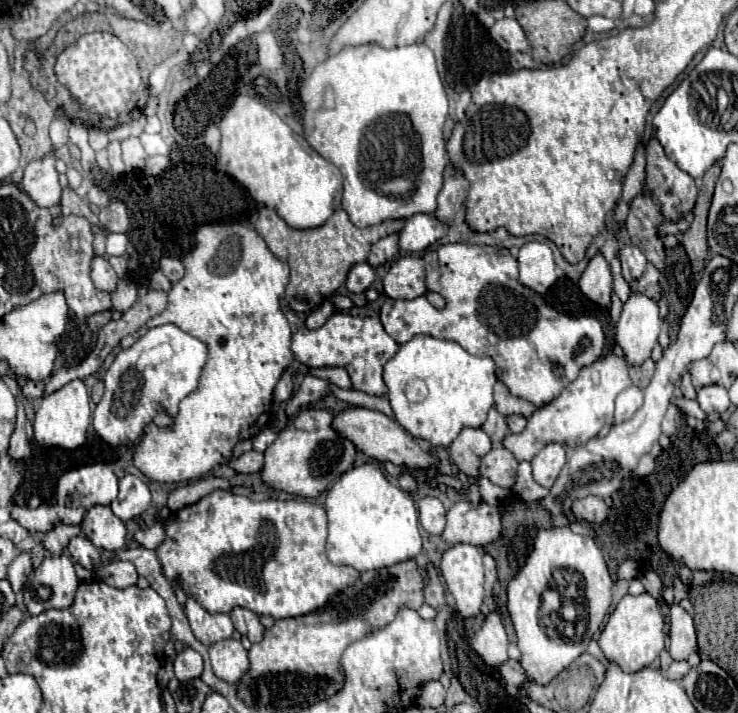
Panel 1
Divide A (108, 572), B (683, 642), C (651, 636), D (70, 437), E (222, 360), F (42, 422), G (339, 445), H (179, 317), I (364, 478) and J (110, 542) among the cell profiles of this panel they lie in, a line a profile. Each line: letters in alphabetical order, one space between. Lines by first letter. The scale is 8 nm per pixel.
A
B
C
D F
E H
G
I
J

